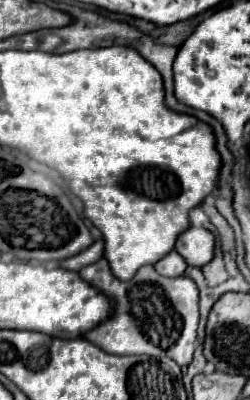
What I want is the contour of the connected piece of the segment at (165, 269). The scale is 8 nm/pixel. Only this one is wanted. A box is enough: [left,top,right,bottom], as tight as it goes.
[155,251,187,277]

